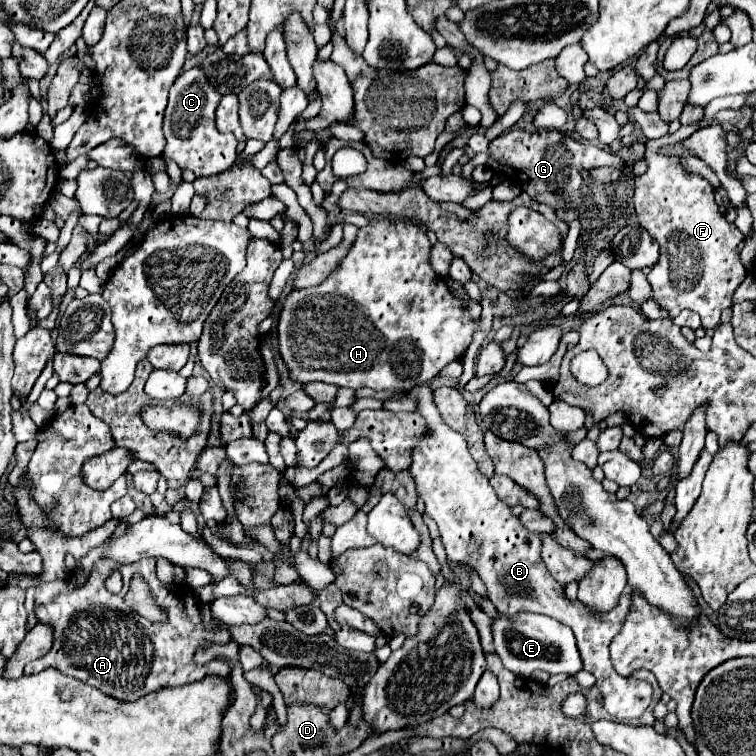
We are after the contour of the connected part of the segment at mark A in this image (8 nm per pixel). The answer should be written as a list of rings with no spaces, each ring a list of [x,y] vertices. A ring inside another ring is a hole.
[[[145,558],[145,560],[139,560],[131,566],[119,568],[119,572],[123,576],[123,590],[119,594],[111,594],[105,588],[105,580],[111,572],[113,572],[111,562],[99,562],[99,566],[95,568],[95,574],[91,574],[89,582],[83,586],[71,588],[71,584],[67,580],[61,580],[61,582],[47,582],[47,584],[37,588],[37,610],[35,610],[35,614],[39,618],[39,622],[47,622],[55,628],[55,642],[53,642],[53,648],[49,650],[49,654],[45,654],[43,658],[25,666],[25,674],[37,674],[41,670],[55,668],[65,676],[73,676],[85,684],[97,686],[103,694],[117,698],[117,700],[125,700],[125,702],[139,700],[145,694],[157,692],[163,688],[175,688],[175,686],[191,684],[191,682],[201,680],[209,674],[219,676],[219,678],[229,678],[231,670],[227,666],[195,666],[195,662],[193,662],[197,648],[207,648],[211,644],[229,644],[231,634],[227,630],[217,630],[217,628],[209,628],[203,624],[201,612],[199,612],[199,600],[187,584],[183,584],[183,582],[181,584],[163,584],[155,574],[155,558]],[[135,572],[145,572],[145,580],[155,586],[153,594],[169,616],[169,620],[165,624],[153,624],[153,622],[145,620],[143,616],[139,616],[137,612],[133,612],[125,606],[123,596],[129,590],[129,582],[131,582]]]

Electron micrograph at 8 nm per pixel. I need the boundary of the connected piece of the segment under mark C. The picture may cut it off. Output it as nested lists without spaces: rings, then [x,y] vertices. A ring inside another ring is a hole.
[[[199,66],[181,72],[181,76],[171,86],[169,104],[165,110],[165,160],[175,160],[181,170],[191,170],[195,176],[221,174],[233,165],[237,157],[238,141],[233,134],[221,133],[215,126],[215,108],[219,100],[221,94],[209,84],[205,72]]]

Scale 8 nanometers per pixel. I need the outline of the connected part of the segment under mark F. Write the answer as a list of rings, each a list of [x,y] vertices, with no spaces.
[[[647,144],[647,172],[633,180],[633,204],[639,224],[661,246],[661,258],[647,276],[653,288],[653,300],[675,318],[681,310],[693,310],[701,316],[703,328],[719,326],[721,312],[731,308],[731,298],[745,280],[745,266],[739,258],[739,242],[743,234],[719,214],[713,198],[713,186],[699,174],[689,172],[679,158],[655,152]]]

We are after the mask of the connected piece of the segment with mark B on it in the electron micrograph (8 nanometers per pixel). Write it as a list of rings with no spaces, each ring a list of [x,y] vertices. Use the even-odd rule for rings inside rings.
[[[415,386],[407,396],[419,400],[419,414],[423,414],[431,426],[431,434],[423,438],[419,450],[413,454],[409,472],[415,478],[419,498],[427,506],[425,514],[429,514],[439,526],[449,560],[463,562],[463,558],[475,558],[475,570],[485,582],[489,600],[495,604],[499,614],[511,618],[513,614],[527,610],[547,614],[569,626],[577,638],[577,648],[581,652],[585,670],[597,676],[597,688],[603,694],[605,710],[615,718],[641,718],[651,704],[651,684],[633,680],[631,676],[619,676],[609,658],[609,642],[621,632],[625,616],[631,610],[631,594],[623,592],[617,606],[603,614],[595,614],[579,600],[567,600],[565,588],[555,582],[555,578],[551,578],[549,570],[543,566],[539,534],[531,534],[519,522],[519,518],[513,518],[511,508],[497,498],[489,480],[479,472],[477,462],[471,458],[465,438],[461,438],[461,434],[453,432],[443,422],[433,402],[433,390],[429,386]]]

